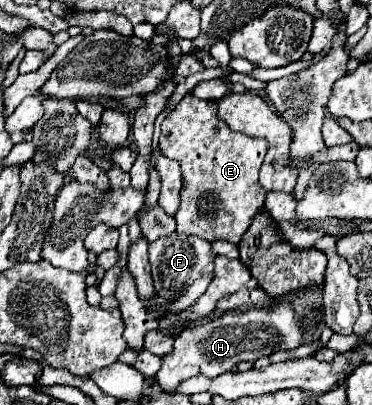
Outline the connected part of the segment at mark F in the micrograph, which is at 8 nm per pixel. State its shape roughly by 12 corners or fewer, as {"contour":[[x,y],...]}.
{"contour":[[174,233],[150,243],[156,295],[182,297],[214,269],[206,239]]}

